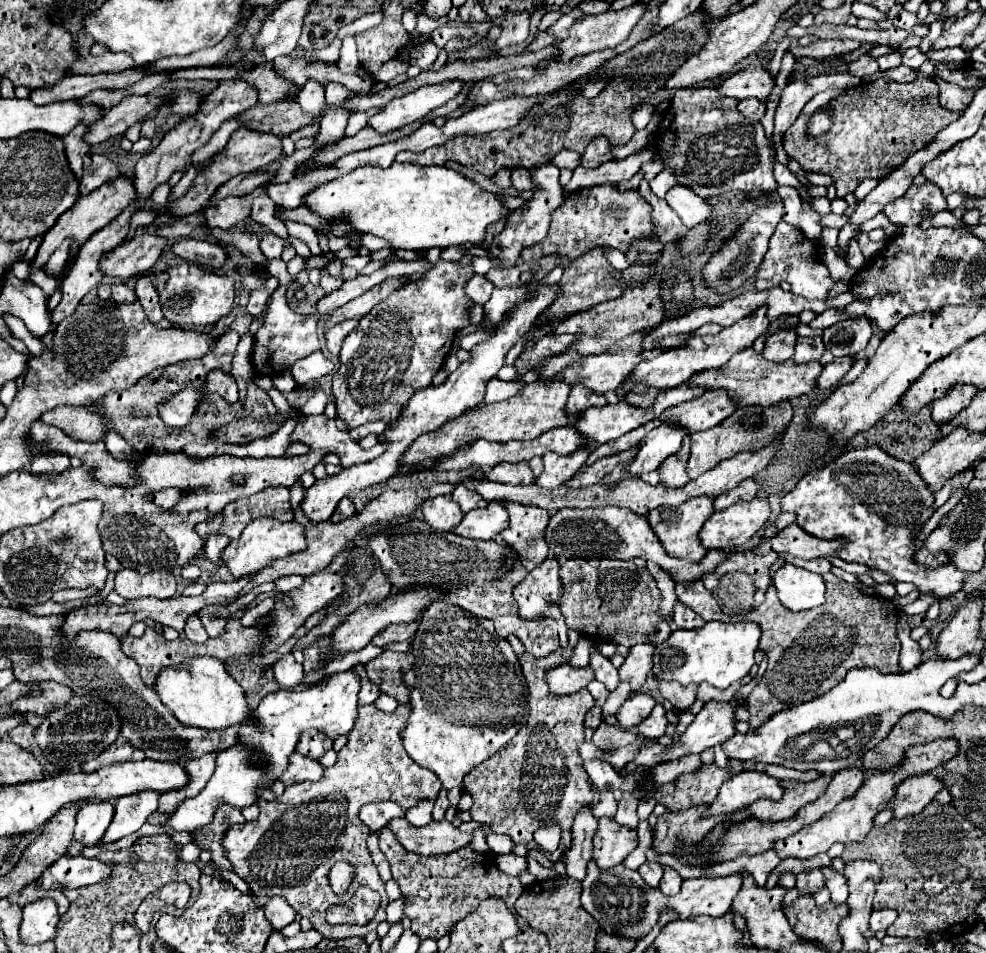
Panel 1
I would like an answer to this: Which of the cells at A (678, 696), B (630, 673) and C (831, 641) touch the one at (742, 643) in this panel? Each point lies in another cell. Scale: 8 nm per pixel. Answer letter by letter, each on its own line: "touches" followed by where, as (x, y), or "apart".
A: touches (677, 682)
B: touches (652, 658)
C: touches (758, 626)

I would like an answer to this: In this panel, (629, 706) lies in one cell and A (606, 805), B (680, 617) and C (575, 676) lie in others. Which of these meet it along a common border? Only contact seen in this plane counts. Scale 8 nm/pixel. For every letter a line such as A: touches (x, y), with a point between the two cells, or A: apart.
A: apart
B: apart
C: apart

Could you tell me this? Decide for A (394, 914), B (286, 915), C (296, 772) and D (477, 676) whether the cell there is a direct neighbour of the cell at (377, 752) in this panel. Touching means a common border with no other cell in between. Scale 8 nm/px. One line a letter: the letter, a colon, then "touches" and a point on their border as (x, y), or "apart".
A: touches (386, 911)
B: touches (287, 902)
C: touches (306, 780)
D: touches (409, 755)

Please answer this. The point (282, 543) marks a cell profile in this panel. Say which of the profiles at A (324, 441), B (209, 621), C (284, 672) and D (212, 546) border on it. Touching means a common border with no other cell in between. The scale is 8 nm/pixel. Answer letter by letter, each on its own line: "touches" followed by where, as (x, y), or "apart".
A: apart
B: apart
C: apart
D: touches (222, 551)

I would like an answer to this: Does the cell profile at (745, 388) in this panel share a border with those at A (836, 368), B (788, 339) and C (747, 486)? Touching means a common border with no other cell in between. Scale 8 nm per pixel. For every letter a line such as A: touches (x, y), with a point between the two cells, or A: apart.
A: touches (817, 377)
B: touches (773, 360)
C: apart

